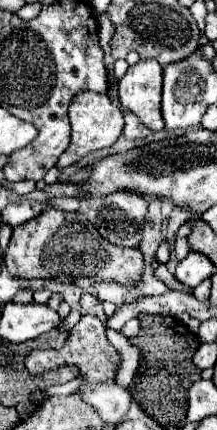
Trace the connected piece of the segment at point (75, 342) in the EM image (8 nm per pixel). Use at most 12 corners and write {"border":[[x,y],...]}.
{"border":[[81,316],[61,350],[31,350],[41,374],[75,364],[83,382],[113,382],[117,350],[97,316]]}

